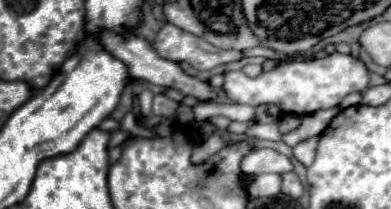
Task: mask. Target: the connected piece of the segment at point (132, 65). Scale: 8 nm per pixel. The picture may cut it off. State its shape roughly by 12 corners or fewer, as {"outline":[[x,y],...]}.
{"outline":[[134,33],[101,35],[132,77],[200,101],[218,99],[210,81],[162,59]]}

